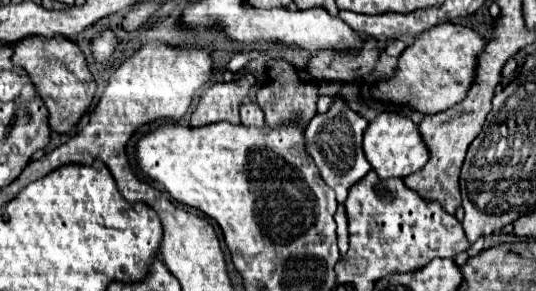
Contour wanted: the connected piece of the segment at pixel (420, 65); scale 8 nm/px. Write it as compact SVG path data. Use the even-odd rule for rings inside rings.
M451 22L439 24L437 28L433 28L433 32L417 36L417 42L405 48L405 52L399 56L395 76L379 80L373 94L375 98L385 102L409 104L413 110L423 114L443 112L461 102L471 90L477 74L477 62L481 52L485 52L485 46L487 38L469 26Z

